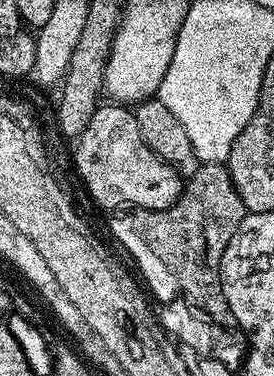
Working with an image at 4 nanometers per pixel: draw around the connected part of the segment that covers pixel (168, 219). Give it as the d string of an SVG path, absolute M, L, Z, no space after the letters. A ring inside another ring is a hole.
M203 162L182 186L182 193L167 209L136 208L134 206L123 207L111 212L110 231L113 237L126 249L127 253L134 259L138 269L137 272L145 285L145 288L165 303L178 298L186 298L195 308L203 311L226 332L237 332L236 315L228 307L224 299L223 285L220 279L220 267L222 260L220 249L225 249L226 239L232 239L236 235L240 223L243 221L238 216L236 207L239 201L239 192L231 182L229 168L221 162Z

